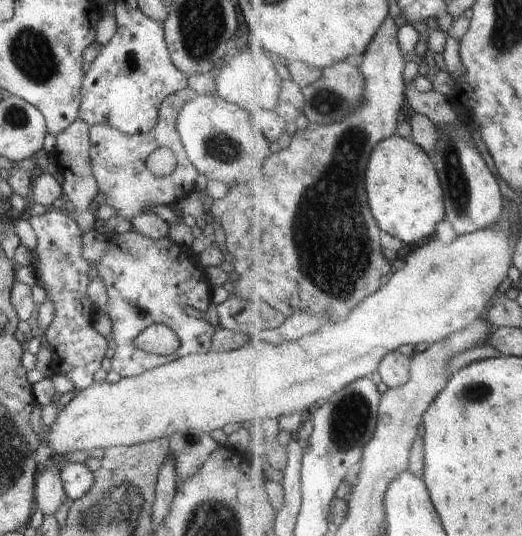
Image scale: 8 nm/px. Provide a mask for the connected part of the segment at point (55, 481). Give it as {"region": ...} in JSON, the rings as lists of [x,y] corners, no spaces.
{"region":[[[50,460],[49,467],[37,477],[34,487],[35,508],[41,509],[44,516],[54,516],[66,501],[66,493],[56,461]]]}

